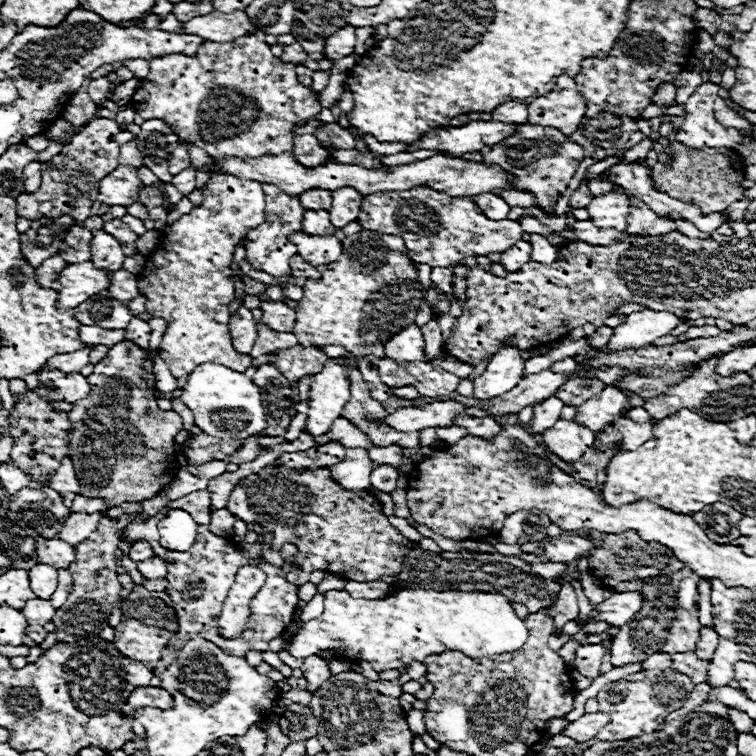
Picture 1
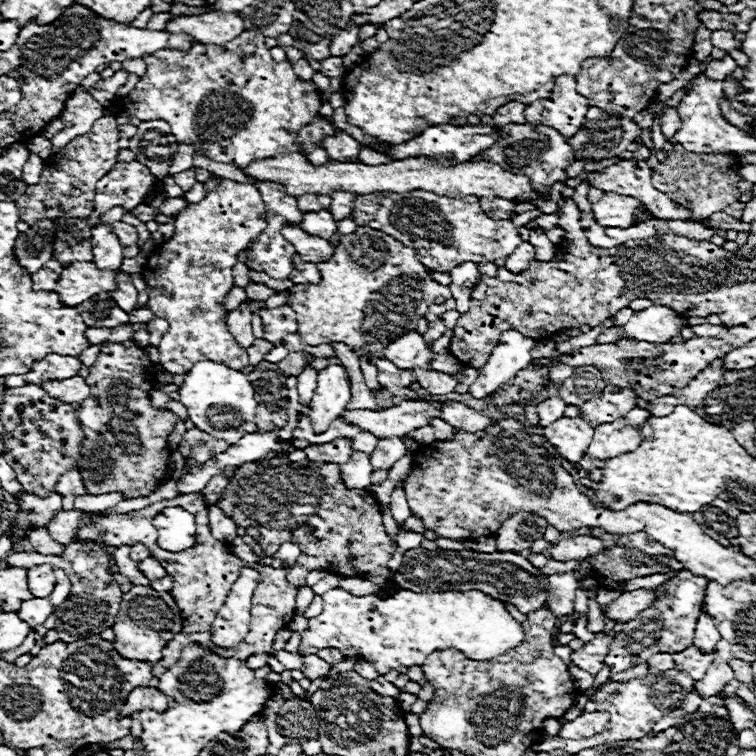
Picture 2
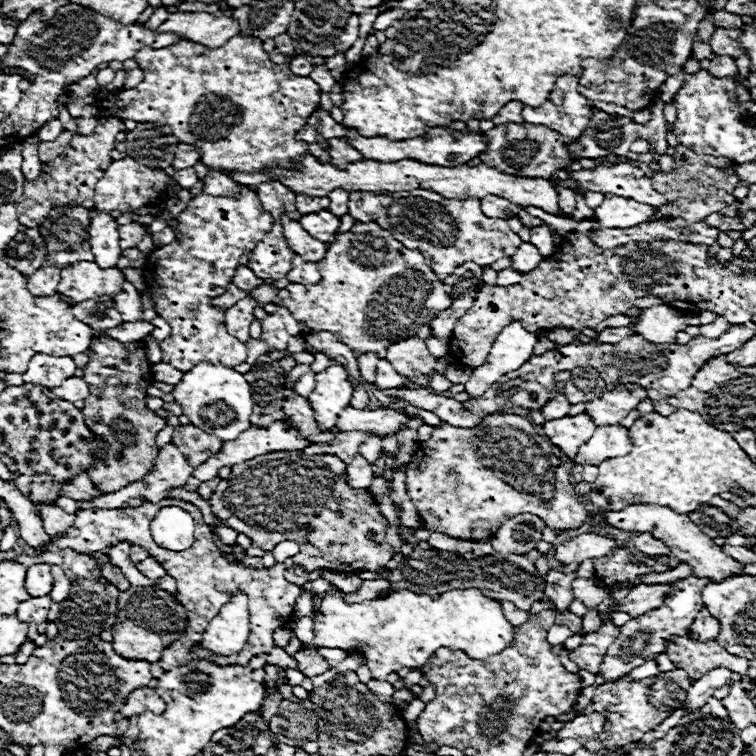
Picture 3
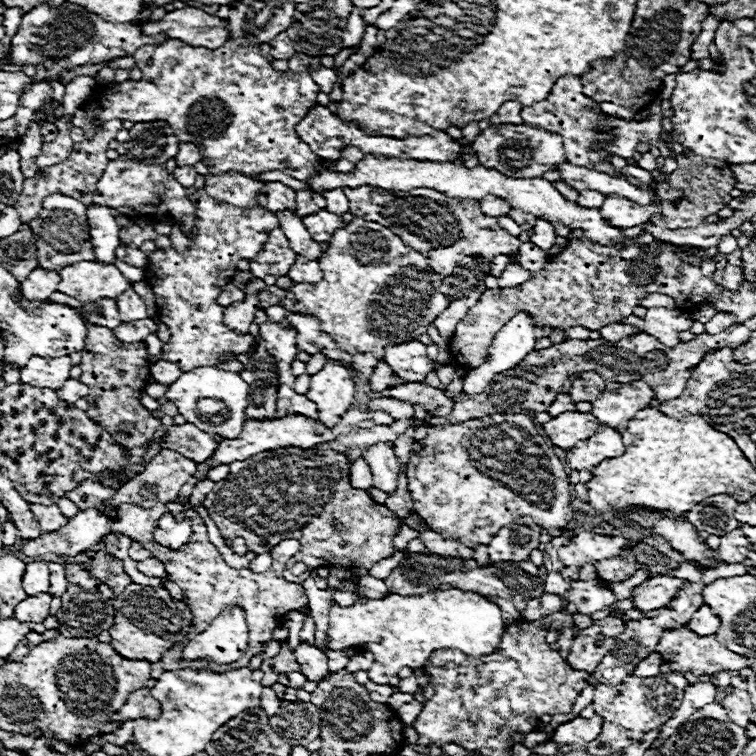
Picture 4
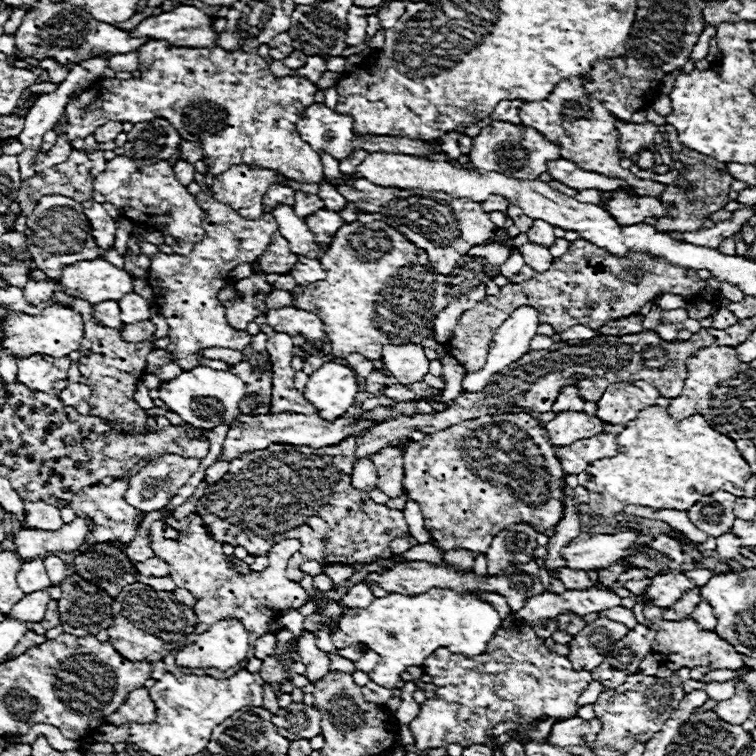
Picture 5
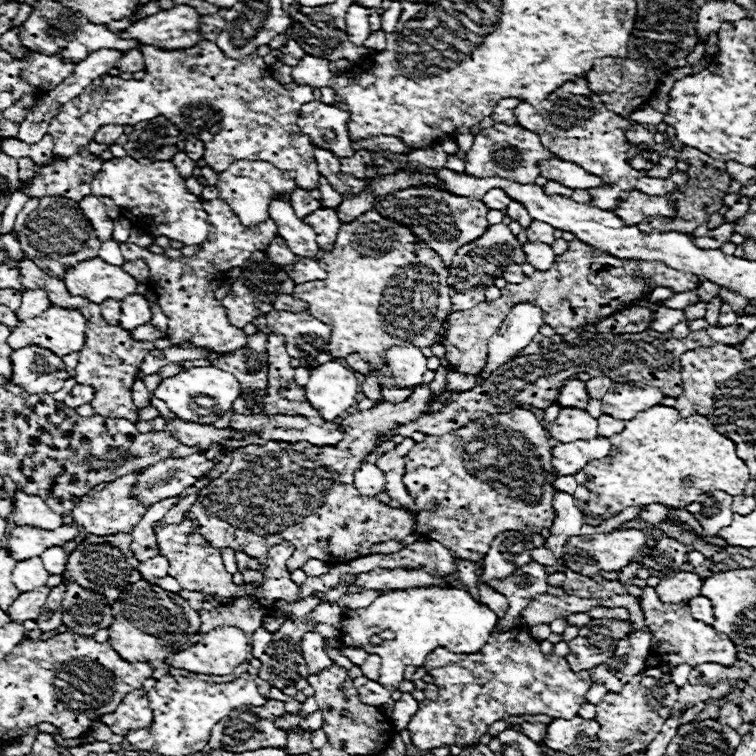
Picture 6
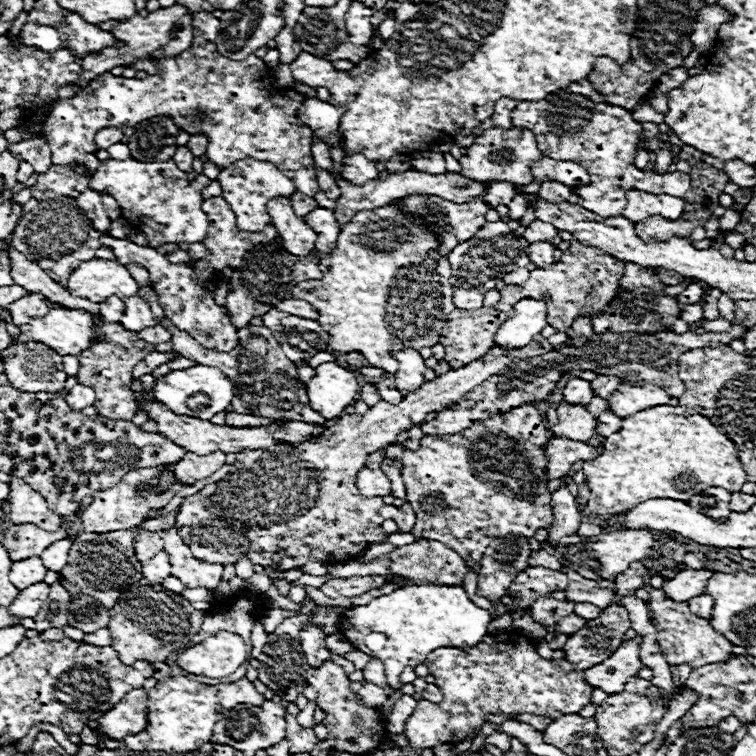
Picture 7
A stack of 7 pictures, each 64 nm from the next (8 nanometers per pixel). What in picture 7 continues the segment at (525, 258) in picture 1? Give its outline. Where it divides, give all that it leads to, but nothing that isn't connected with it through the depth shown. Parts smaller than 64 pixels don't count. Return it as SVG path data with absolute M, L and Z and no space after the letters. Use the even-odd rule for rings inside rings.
M534 242L534 244L528 246L528 256L530 256L530 262L536 264L538 268L550 266L554 262L554 244Z

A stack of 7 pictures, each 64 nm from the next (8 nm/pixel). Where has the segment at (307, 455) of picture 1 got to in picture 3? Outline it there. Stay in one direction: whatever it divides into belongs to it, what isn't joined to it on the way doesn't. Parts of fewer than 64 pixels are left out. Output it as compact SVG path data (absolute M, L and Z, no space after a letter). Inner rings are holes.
M354 430L354 434L338 434L332 442L308 446L302 454L334 454L334 456L342 458L342 462L350 464L354 460L354 456L358 454L360 444L364 440L368 440L370 436L376 436L376 434L360 432L360 430Z

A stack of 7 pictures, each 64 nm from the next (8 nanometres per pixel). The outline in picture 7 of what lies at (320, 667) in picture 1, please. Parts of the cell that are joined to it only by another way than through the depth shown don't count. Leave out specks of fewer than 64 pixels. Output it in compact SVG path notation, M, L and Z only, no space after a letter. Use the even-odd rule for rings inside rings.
M306 624L302 630L300 630L300 644L302 644L302 650L304 650L304 656L306 660L310 662L310 666L320 666L326 658L330 658L330 652L324 644L324 630L314 626L314 624Z

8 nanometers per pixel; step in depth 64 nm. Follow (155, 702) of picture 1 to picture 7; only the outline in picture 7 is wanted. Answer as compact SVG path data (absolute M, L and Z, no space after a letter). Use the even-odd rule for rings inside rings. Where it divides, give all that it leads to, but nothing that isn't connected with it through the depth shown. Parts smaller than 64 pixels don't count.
M142 688L134 689L118 706L98 718L100 730L112 740L124 740L128 734L138 734L146 728L147 693Z

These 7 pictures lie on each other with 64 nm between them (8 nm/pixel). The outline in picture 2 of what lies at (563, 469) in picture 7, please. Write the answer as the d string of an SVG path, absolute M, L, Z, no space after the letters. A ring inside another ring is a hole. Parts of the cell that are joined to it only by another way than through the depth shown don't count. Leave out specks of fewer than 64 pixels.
M622 418L622 420L612 422L612 424L596 426L594 438L592 438L586 454L590 458L608 460L608 458L614 458L618 454L634 452L638 444L640 444L638 428L626 424L626 420Z

